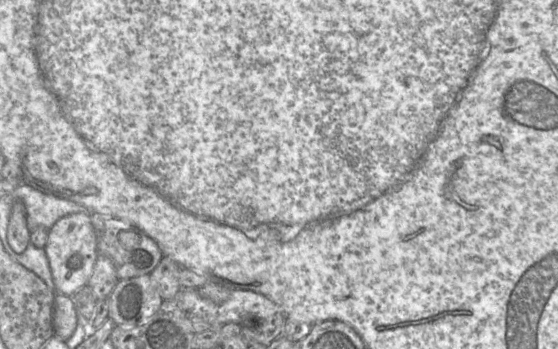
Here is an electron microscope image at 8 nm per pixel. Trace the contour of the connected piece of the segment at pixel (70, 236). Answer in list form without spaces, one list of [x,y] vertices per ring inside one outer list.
[[[81,211],[59,219],[49,230],[44,250],[49,261],[56,294],[71,296],[87,285],[99,256],[91,213]]]

